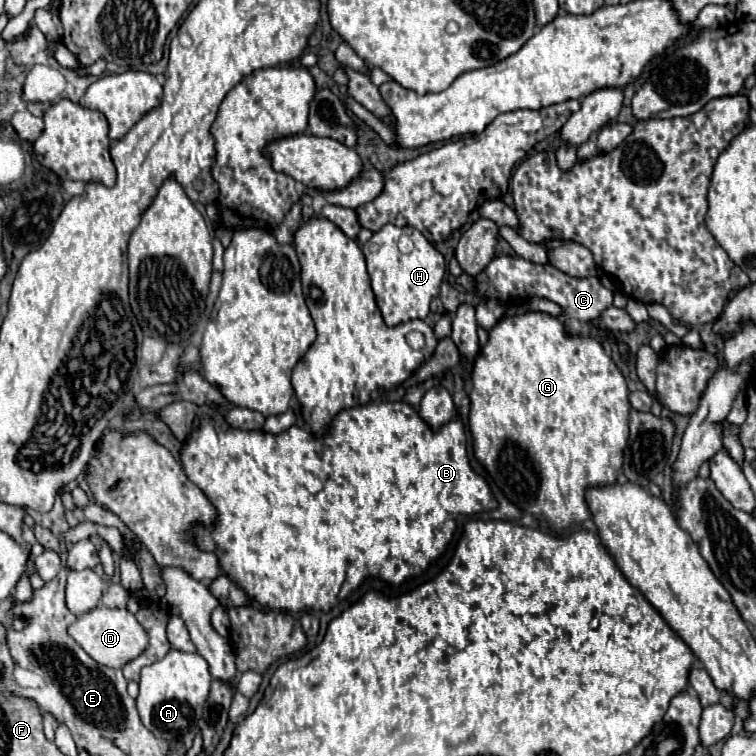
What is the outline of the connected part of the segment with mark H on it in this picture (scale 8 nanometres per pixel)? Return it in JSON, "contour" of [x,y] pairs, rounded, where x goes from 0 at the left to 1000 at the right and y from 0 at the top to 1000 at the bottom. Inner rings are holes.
{"contour":[[[508,298],[503,306],[497,306],[492,316],[479,324],[479,332],[487,348],[487,364],[508,427],[513,433],[521,433],[534,425],[561,422],[569,411],[569,398],[582,388],[582,374],[590,361],[587,337],[553,303],[524,298]],[[529,311],[540,311],[545,316],[548,329],[542,335],[526,332]]]}

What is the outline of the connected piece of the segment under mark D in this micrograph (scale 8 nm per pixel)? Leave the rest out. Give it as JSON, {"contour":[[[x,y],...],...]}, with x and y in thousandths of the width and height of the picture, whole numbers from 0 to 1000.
{"contour":[[[127,803],[101,819],[101,824],[93,829],[93,840],[127,877],[153,885],[164,882],[169,874],[183,869],[196,853],[193,832],[180,821],[180,816],[169,806]]]}

